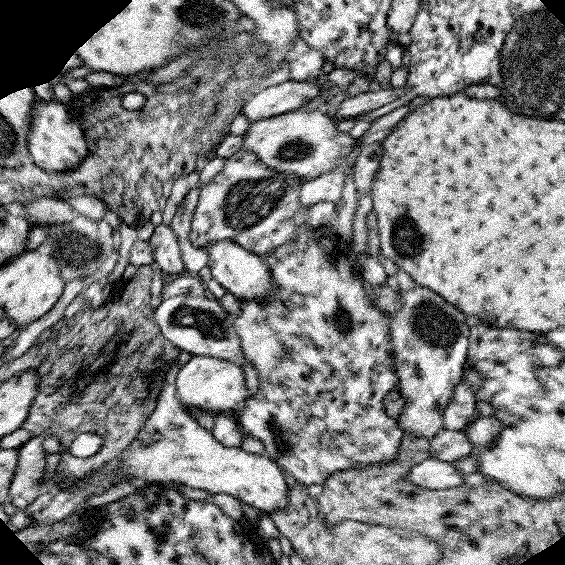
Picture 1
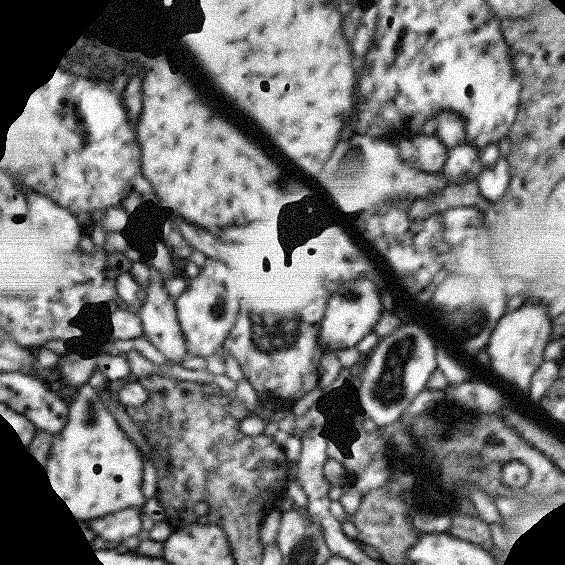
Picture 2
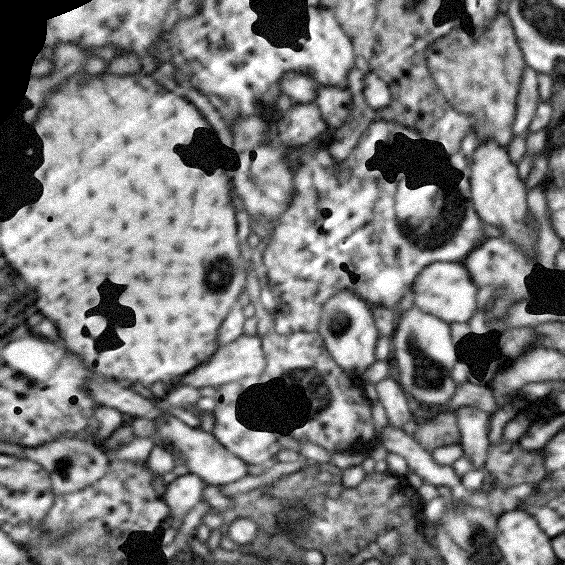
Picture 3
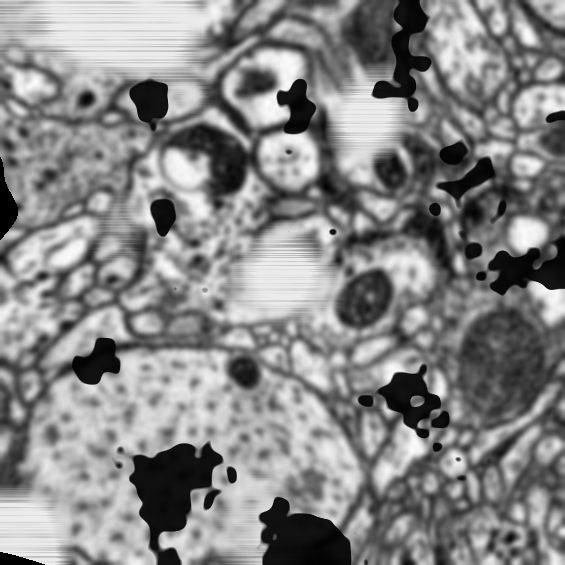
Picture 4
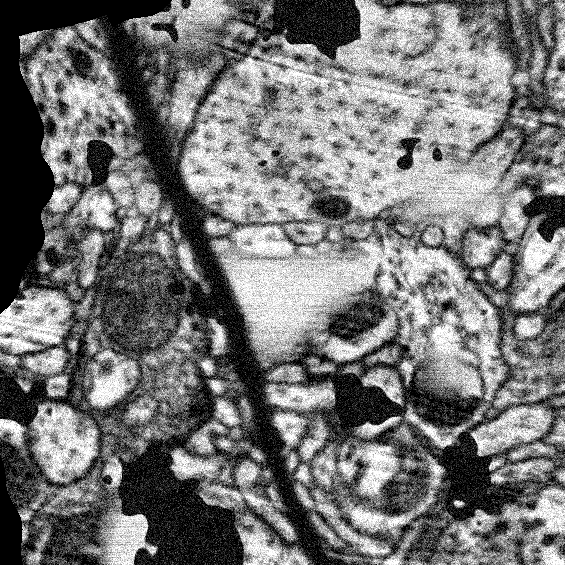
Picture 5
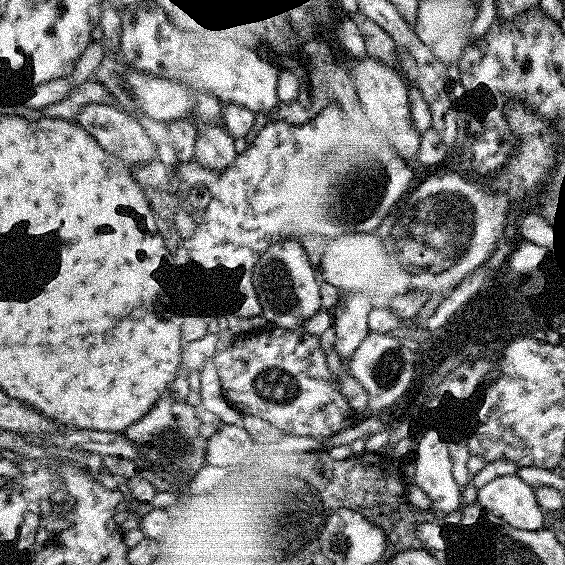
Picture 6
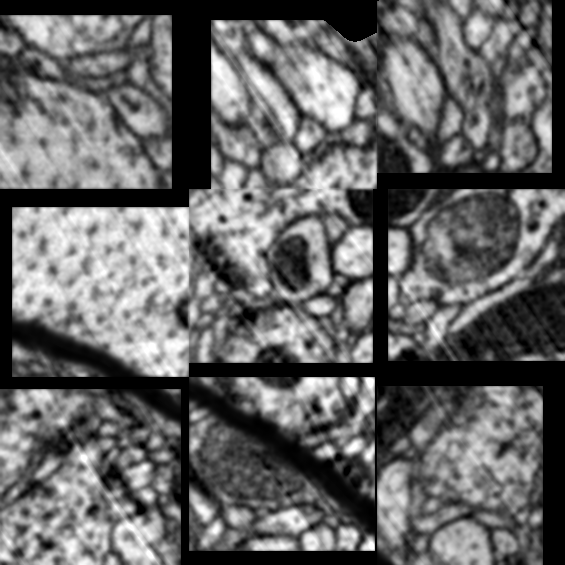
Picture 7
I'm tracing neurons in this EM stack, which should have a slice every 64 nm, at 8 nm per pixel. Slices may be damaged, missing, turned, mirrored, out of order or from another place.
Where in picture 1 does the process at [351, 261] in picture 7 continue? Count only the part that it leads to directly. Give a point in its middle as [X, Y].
[204, 383]

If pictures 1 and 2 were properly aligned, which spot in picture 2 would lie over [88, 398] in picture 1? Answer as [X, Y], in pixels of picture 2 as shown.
[457, 483]

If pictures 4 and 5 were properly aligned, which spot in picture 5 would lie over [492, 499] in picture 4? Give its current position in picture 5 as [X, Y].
[94, 194]

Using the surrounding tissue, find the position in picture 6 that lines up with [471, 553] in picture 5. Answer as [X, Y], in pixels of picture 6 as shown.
[523, 157]

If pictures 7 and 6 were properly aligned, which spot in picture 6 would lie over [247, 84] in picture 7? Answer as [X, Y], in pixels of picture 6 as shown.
[170, 87]

